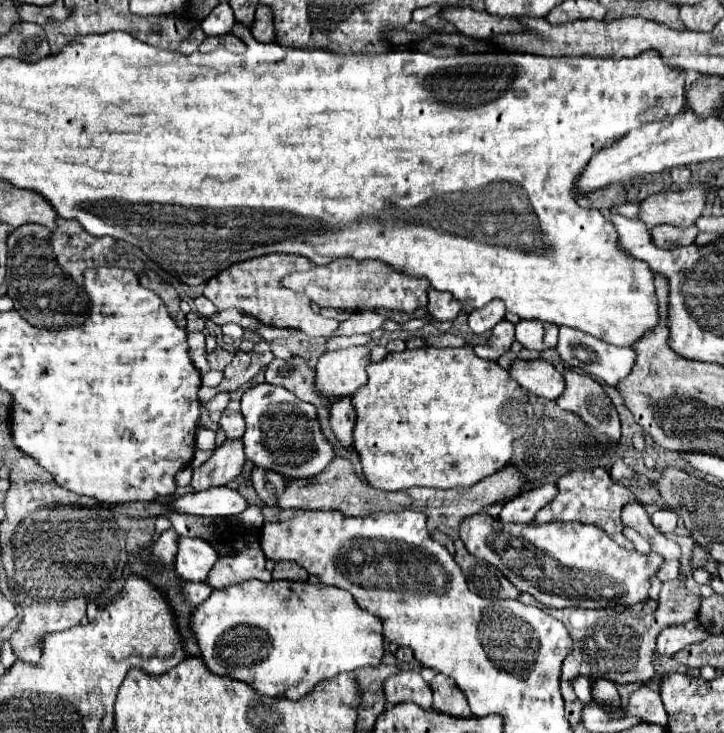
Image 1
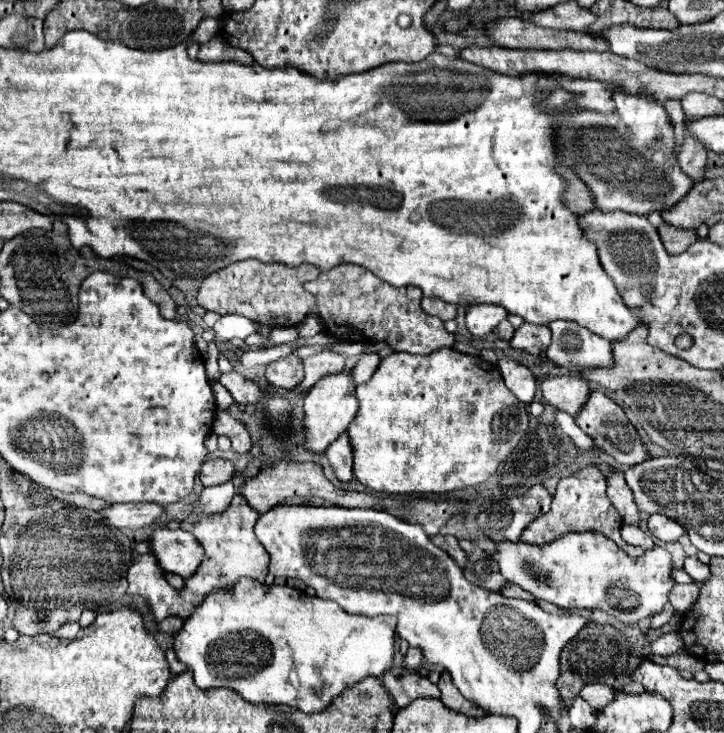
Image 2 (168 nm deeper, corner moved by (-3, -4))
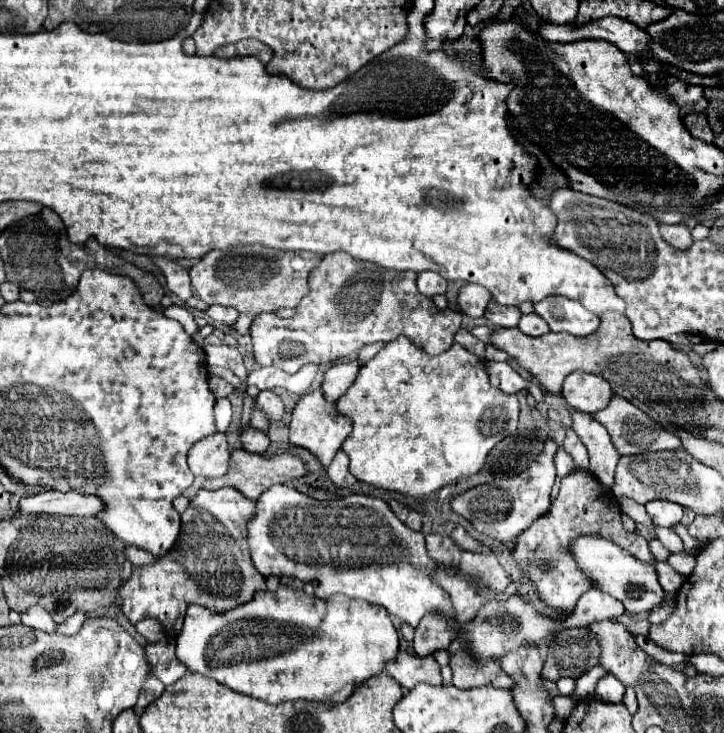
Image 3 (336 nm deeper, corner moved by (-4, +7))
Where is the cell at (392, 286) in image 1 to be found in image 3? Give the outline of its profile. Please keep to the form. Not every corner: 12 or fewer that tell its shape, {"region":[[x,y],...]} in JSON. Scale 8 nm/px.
{"region":[[347,253],[295,317],[255,315],[255,361],[297,373],[407,335],[443,353],[461,313]]}

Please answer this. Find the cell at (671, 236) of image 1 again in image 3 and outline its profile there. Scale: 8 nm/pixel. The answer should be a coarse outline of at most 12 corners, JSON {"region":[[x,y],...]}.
{"region":[[685,223],[665,225],[661,235],[673,247],[687,249],[693,243]]}

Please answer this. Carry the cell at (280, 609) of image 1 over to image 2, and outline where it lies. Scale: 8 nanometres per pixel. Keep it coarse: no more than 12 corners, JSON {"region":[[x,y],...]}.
{"region":[[242,578],[174,650],[198,688],[312,714],[392,668],[394,616]]}

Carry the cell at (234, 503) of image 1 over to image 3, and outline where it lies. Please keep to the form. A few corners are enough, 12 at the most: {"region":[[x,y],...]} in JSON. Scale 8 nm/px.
{"region":[[47,491],[19,501],[21,513],[99,515],[95,495]]}

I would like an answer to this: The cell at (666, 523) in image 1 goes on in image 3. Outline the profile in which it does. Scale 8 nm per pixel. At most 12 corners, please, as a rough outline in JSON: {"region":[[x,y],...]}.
{"region":[[649,501],[645,507],[657,527],[673,527],[681,505]]}

